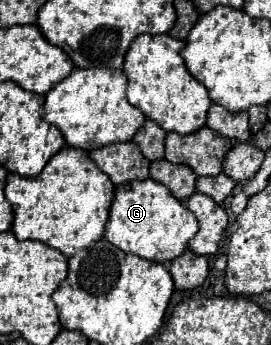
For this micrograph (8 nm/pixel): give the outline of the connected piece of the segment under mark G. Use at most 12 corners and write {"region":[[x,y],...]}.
{"region":[[164,184],[116,186],[110,244],[168,264],[198,232]]}

